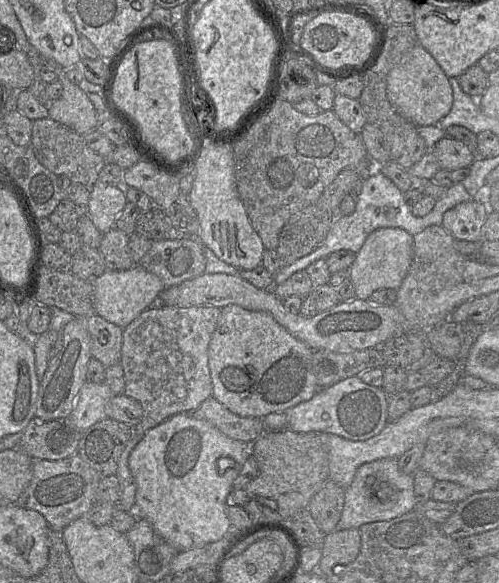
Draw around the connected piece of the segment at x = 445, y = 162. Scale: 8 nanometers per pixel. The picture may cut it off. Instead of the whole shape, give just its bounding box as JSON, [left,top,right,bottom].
[428,136,475,171]

